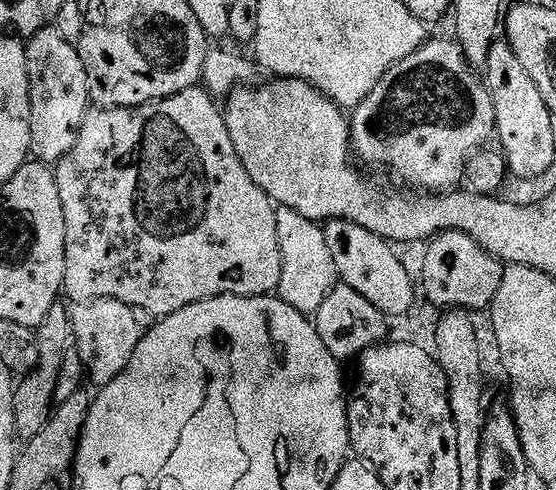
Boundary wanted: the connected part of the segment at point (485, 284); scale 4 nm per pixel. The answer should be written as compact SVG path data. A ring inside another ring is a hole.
M445 230L430 239L427 255L423 258L423 286L421 282L421 294L428 298L435 306L440 306L443 312L476 312L486 311L497 296L497 288L501 288L503 279L504 263L494 258L485 248L477 244L467 234L459 230Z

